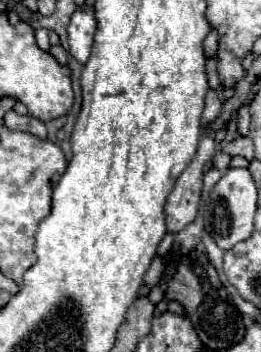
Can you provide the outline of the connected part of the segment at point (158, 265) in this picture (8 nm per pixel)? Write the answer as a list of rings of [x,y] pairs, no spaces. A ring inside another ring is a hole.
[[[154,256],[154,260],[152,260],[148,272],[144,274],[144,282],[150,284],[150,286],[154,286],[154,284],[160,280],[162,270],[164,270],[164,262],[162,262],[162,258],[160,258],[160,256]]]

